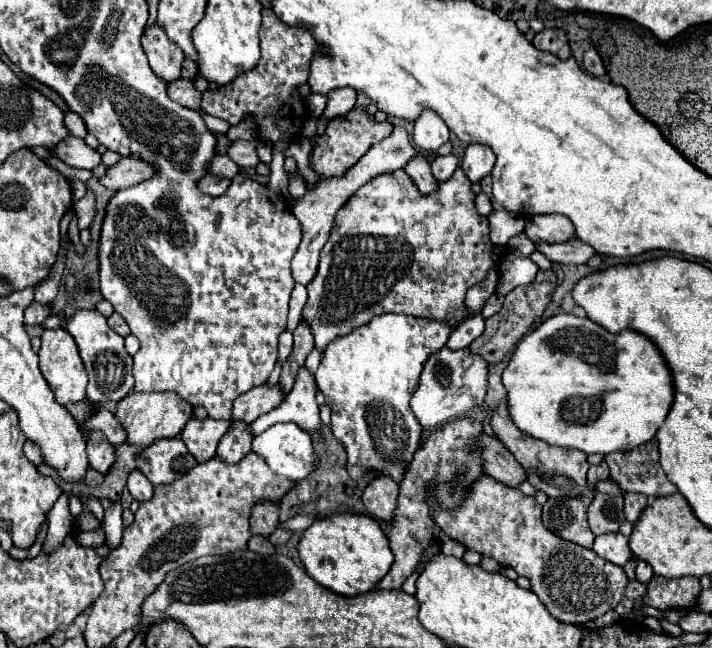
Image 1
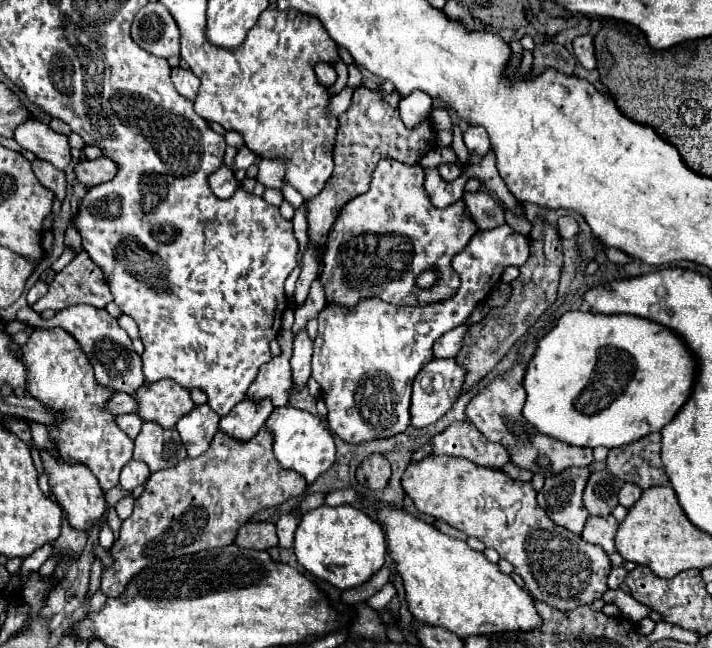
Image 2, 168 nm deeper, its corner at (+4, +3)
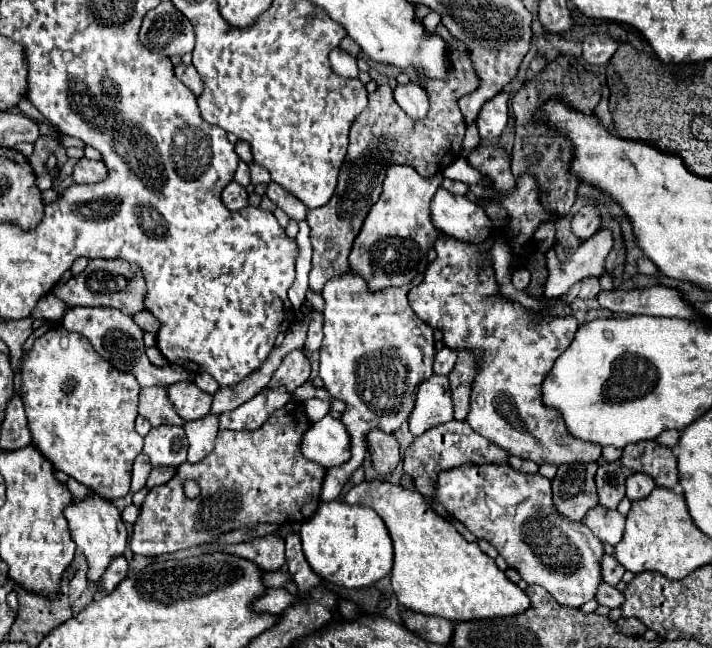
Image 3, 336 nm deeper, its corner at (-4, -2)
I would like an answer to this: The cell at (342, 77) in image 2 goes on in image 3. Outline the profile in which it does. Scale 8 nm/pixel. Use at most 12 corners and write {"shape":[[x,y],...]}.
{"shape":[[333,49],[331,67],[341,77],[359,75],[355,57]]}

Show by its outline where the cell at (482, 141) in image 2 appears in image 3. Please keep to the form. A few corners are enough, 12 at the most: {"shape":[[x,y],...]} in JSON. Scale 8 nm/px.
{"shape":[[507,93],[489,99],[477,117],[483,143],[507,125]]}

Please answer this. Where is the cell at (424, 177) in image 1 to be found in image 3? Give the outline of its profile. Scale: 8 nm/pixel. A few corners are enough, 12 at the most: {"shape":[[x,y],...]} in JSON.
{"shape":[[439,189],[431,219],[439,231],[483,243],[491,219],[467,197]]}

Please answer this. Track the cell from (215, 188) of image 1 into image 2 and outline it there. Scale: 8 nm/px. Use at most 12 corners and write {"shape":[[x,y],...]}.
{"shape":[[221,166],[209,176],[217,198],[229,198],[237,188],[233,170]]}

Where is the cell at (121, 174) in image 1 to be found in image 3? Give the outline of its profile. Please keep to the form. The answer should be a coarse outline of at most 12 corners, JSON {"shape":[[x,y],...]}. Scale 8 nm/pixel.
{"shape":[[79,159],[75,183],[97,183],[107,177],[103,161]]}

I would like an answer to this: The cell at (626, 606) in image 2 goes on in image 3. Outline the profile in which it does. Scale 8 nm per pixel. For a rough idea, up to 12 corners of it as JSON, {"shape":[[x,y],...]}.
{"shape":[[607,583],[599,585],[595,601],[605,607],[619,607],[623,593]]}

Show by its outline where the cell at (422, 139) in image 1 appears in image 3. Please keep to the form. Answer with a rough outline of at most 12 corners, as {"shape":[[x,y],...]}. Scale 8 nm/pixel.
{"shape":[[417,83],[393,89],[399,107],[415,119],[429,111],[425,89]]}

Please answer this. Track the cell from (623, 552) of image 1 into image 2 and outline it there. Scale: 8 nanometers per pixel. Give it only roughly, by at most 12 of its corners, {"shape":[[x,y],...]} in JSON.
{"shape":[[589,516],[581,538],[615,552],[619,522],[613,516]]}

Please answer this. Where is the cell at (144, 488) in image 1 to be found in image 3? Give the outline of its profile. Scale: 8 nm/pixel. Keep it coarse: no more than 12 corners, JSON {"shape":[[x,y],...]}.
{"shape":[[139,453],[133,465],[131,493],[145,487],[151,463]]}

